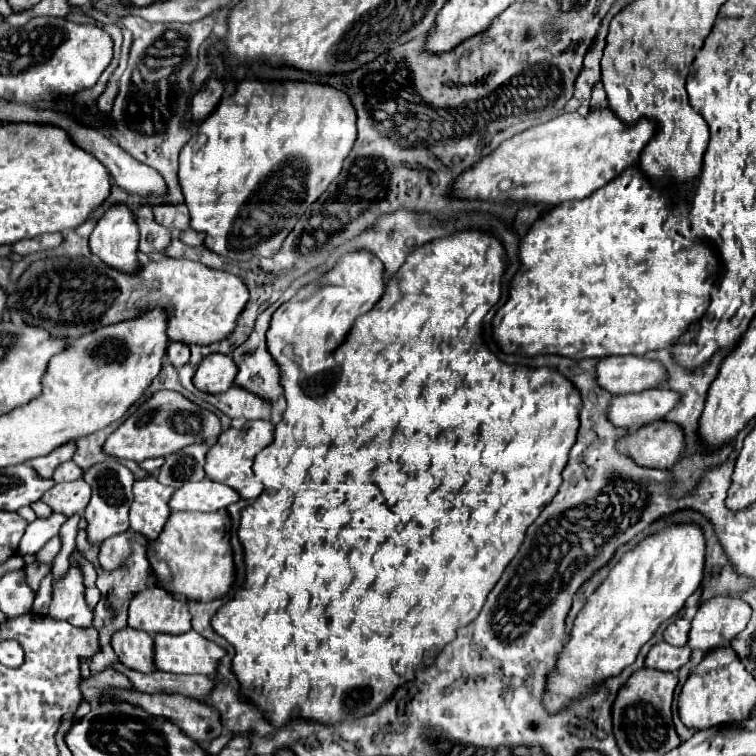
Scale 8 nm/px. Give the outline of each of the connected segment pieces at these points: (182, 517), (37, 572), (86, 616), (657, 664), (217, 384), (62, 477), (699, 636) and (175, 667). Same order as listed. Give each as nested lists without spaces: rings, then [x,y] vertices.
[[[172,513],[158,535],[148,543],[146,559],[150,561],[158,585],[172,595],[180,595],[192,601],[222,599],[234,581],[234,563],[230,549],[230,517],[216,513]]]
[[[32,563],[32,565],[26,565],[24,571],[26,571],[26,581],[28,581],[28,585],[32,585],[32,589],[38,591],[40,581],[42,581],[50,571],[52,571],[52,565]]]
[[[70,565],[66,579],[54,583],[54,595],[50,603],[52,619],[68,621],[74,627],[88,629],[92,627],[94,613],[88,609],[84,601],[84,585],[82,585],[82,571],[78,565]]]
[[[666,641],[656,643],[648,655],[644,665],[650,669],[658,669],[658,671],[678,671],[682,665],[686,665],[690,661],[690,647],[674,647]]]
[[[212,353],[204,357],[192,377],[196,389],[204,393],[224,393],[234,383],[236,365],[228,355]]]
[[[66,461],[64,465],[60,465],[54,473],[54,481],[62,483],[62,481],[76,481],[82,477],[82,469],[74,463],[74,461]]]
[[[714,597],[708,599],[700,605],[696,617],[692,619],[692,629],[690,629],[690,641],[688,645],[692,649],[700,649],[704,655],[718,649],[718,647],[728,647],[730,641],[746,627],[750,621],[750,605],[742,599],[732,599],[732,597]]]
[[[196,631],[182,635],[158,633],[154,637],[154,665],[160,671],[216,675],[216,665],[224,655],[226,651],[220,645],[204,639]]]

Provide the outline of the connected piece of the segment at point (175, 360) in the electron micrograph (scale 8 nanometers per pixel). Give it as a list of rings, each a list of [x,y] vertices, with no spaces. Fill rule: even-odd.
[[[168,343],[166,355],[168,355],[168,361],[170,361],[174,367],[182,367],[182,365],[186,365],[188,359],[190,359],[190,349],[188,349],[188,345],[184,345],[184,343]]]

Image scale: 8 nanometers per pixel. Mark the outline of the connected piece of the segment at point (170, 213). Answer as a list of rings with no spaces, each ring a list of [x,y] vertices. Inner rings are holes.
[[[160,204],[154,207],[154,217],[160,225],[166,225],[166,227],[172,227],[174,223],[174,217],[176,213],[180,212],[177,206],[170,204]]]

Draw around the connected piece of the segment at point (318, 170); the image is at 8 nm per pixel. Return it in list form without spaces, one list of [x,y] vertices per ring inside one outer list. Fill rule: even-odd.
[[[244,79],[236,85],[236,91],[230,97],[224,97],[220,101],[218,109],[214,109],[214,113],[198,125],[196,137],[206,137],[204,147],[200,151],[194,151],[192,143],[188,143],[180,153],[180,171],[178,171],[184,201],[190,211],[190,227],[194,231],[206,235],[204,237],[206,249],[242,263],[242,261],[250,261],[254,257],[272,257],[282,247],[284,239],[294,229],[296,221],[336,179],[336,175],[342,169],[342,161],[346,159],[346,155],[350,153],[350,149],[356,141],[356,111],[352,109],[352,103],[348,101],[348,97],[344,97],[344,93],[340,93],[338,89],[332,89],[332,87],[322,87],[316,83],[290,83],[290,81],[288,83],[260,83],[256,79]]]

